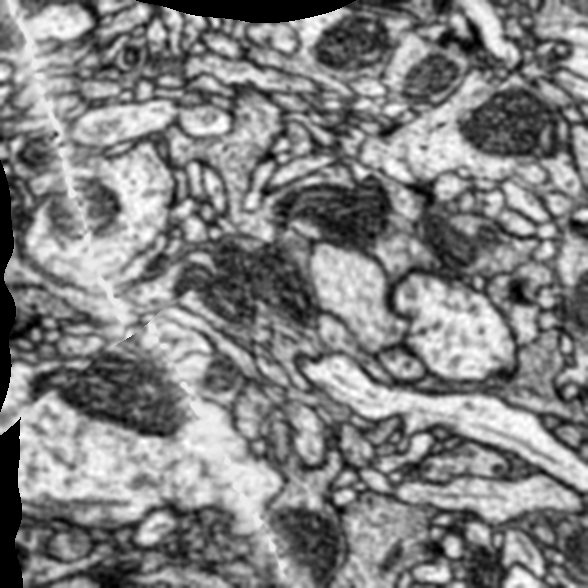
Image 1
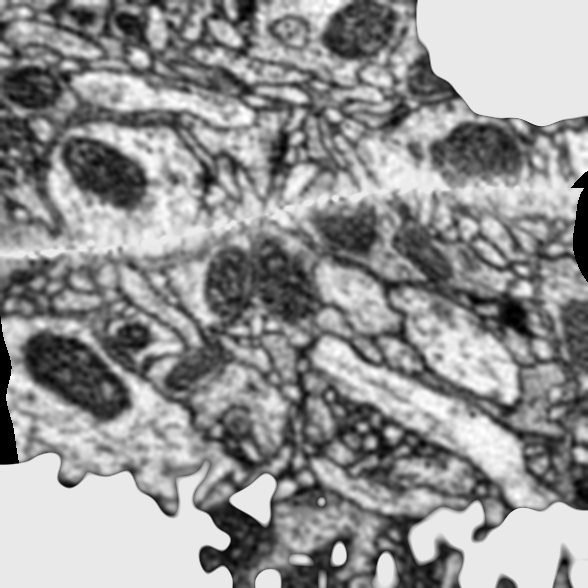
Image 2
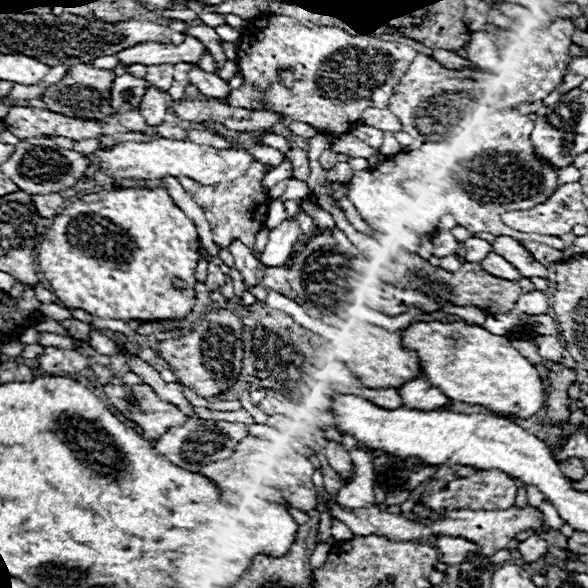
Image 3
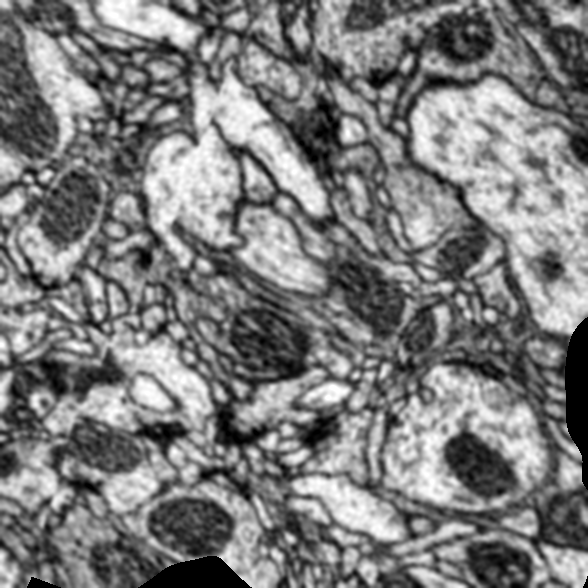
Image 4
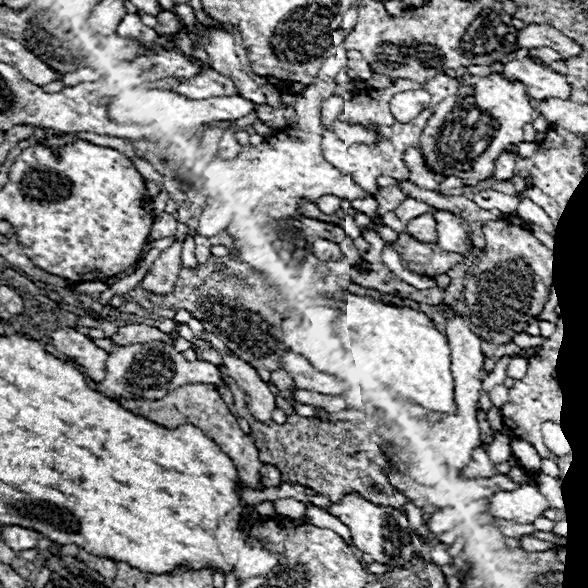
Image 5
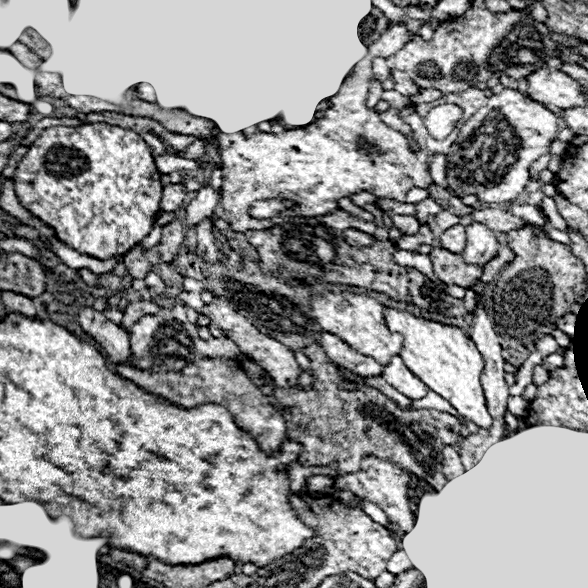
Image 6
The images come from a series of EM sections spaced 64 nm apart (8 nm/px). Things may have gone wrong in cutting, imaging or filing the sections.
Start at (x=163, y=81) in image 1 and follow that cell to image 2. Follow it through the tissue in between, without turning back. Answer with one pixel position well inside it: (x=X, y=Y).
(x=195, y=75)

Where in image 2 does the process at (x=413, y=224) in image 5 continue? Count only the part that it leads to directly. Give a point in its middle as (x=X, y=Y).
(x=488, y=252)

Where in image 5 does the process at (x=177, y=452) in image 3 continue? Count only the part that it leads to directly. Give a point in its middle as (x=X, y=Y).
(x=150, y=371)

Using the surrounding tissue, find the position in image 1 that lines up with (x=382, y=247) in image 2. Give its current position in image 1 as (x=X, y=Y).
(x=395, y=236)

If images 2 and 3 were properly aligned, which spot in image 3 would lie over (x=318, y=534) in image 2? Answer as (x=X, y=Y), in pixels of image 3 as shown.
(x=361, y=582)

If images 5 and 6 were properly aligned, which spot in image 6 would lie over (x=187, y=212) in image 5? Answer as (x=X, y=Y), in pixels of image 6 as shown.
(x=190, y=184)

